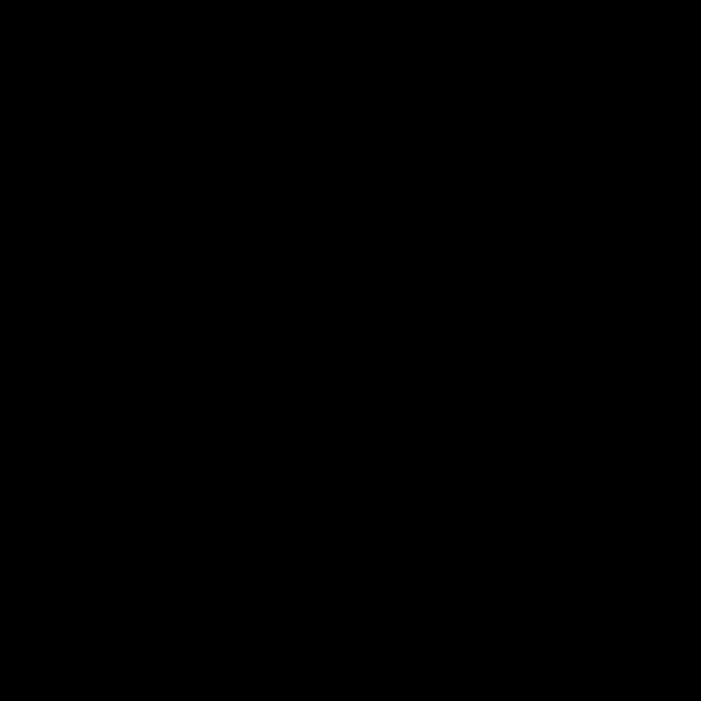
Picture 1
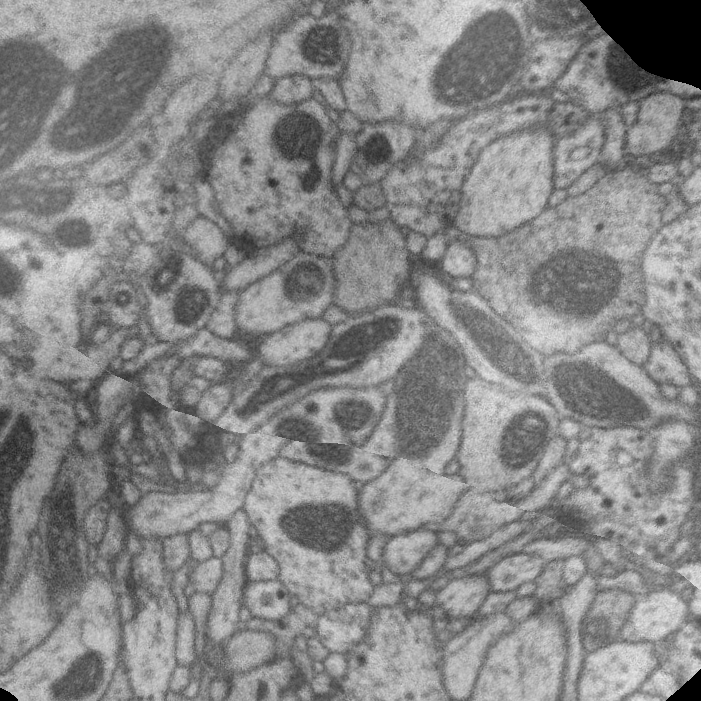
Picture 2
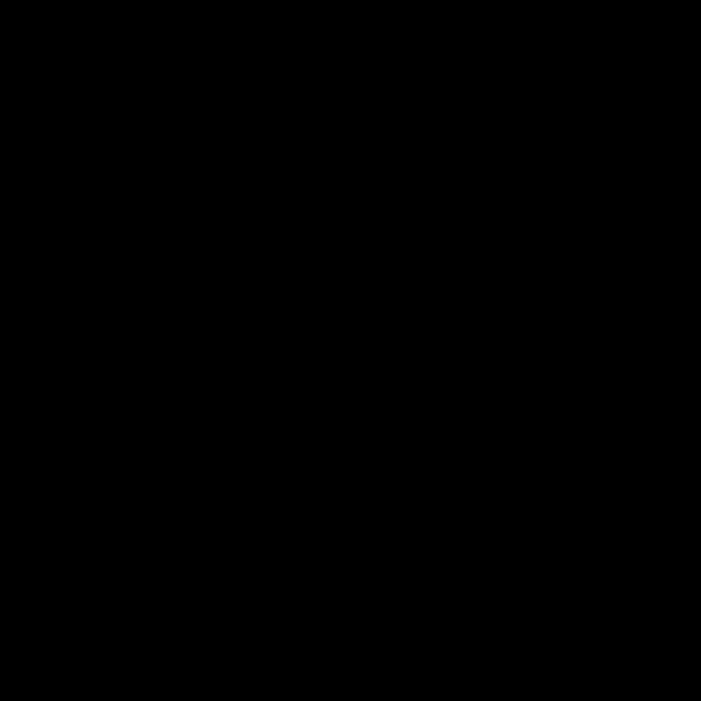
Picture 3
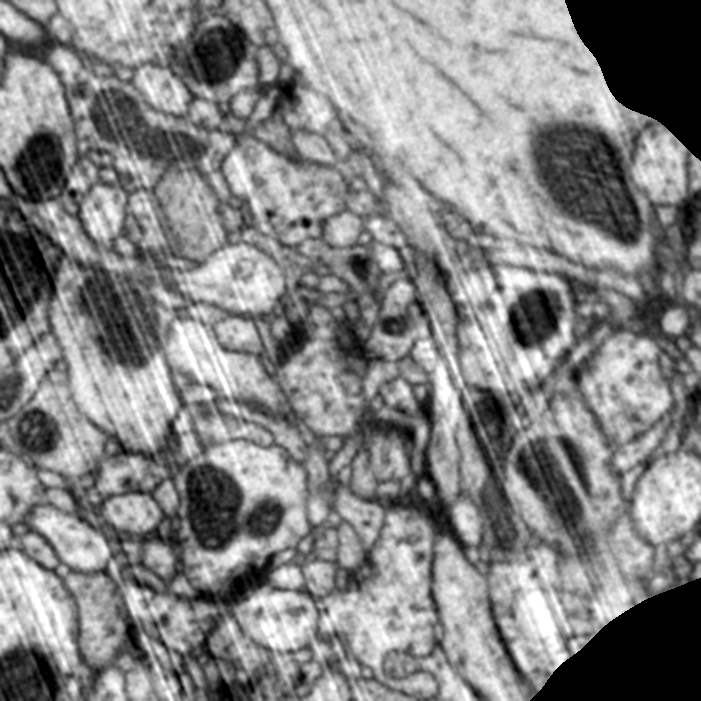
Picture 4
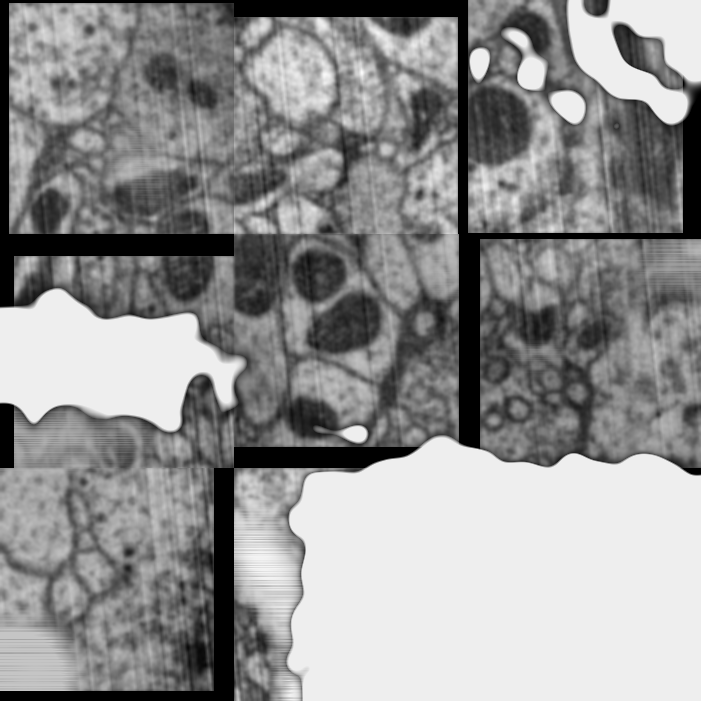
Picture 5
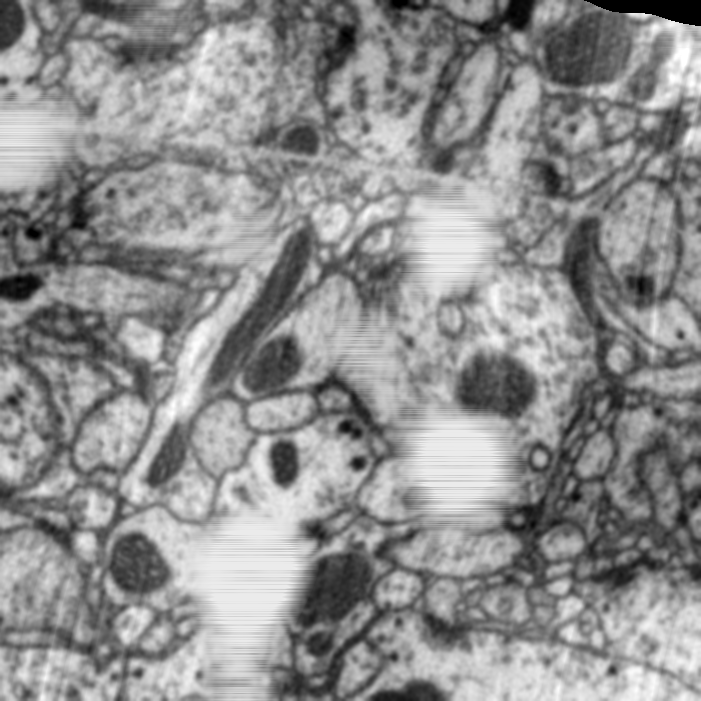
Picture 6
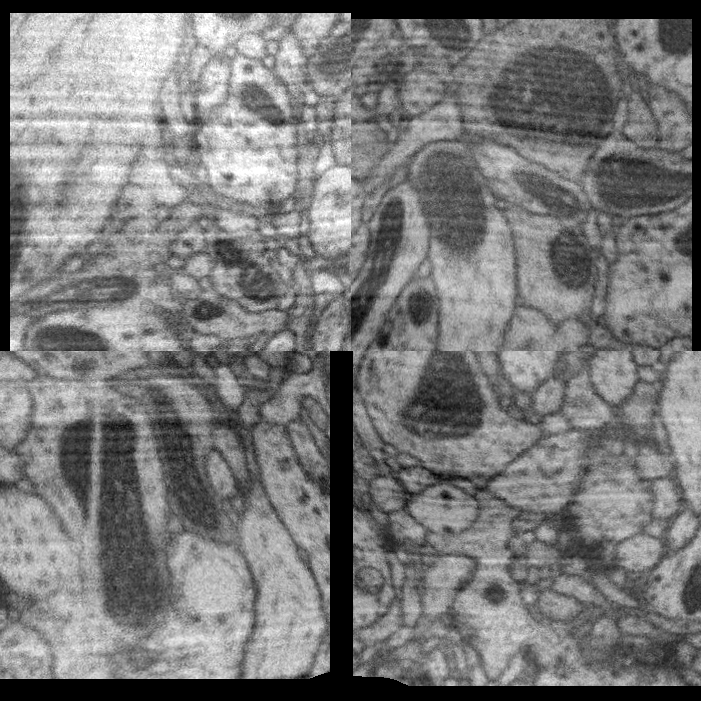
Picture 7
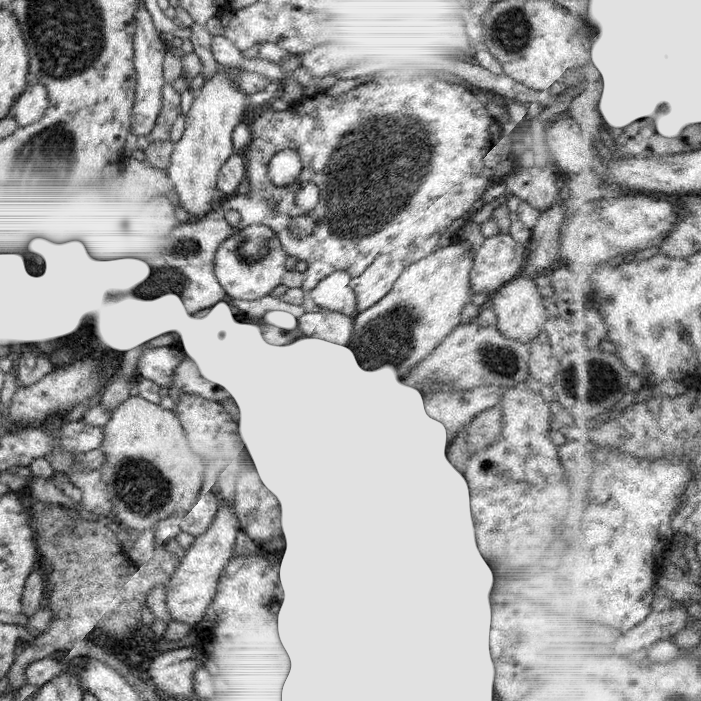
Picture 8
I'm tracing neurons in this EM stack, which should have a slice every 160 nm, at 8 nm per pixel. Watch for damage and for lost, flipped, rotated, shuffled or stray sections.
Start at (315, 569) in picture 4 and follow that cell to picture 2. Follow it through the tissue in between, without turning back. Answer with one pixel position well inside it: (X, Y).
(206, 578)

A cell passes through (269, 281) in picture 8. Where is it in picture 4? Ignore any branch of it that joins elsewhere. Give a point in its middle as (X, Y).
(239, 505)

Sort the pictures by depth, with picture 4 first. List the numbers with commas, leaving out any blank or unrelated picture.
4, 7, 2, 5, 6, 8

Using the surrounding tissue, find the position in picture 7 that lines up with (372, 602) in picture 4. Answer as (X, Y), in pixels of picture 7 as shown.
(359, 518)

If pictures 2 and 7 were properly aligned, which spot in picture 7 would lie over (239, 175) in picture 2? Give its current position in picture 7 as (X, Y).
(225, 166)

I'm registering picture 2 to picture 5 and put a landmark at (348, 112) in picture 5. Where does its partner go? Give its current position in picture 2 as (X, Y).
(430, 211)

